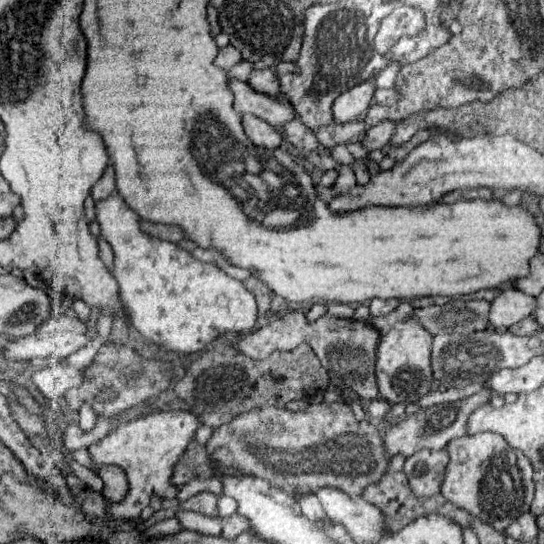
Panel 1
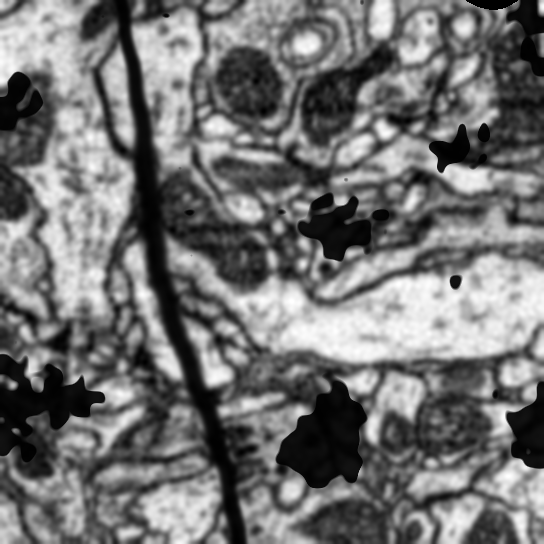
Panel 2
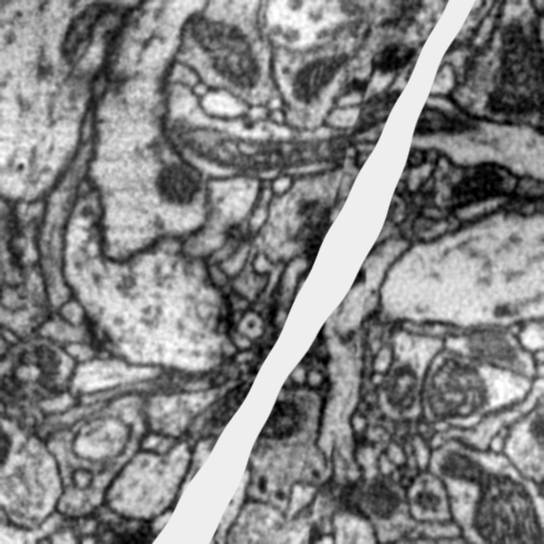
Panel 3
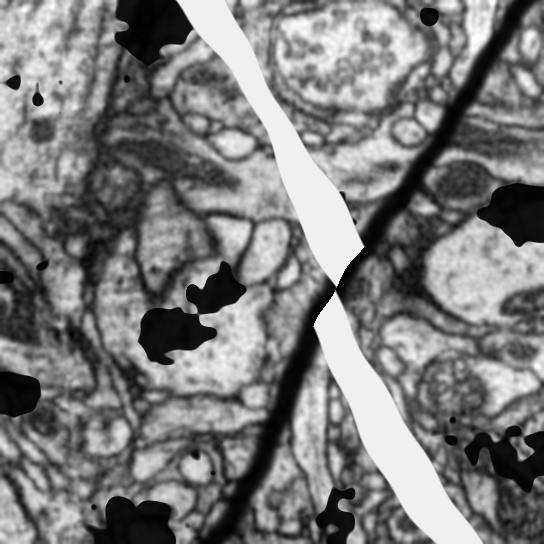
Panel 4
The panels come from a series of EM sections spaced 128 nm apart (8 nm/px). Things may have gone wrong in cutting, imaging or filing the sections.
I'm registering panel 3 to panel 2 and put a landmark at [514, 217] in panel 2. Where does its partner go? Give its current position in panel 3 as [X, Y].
[519, 183]

